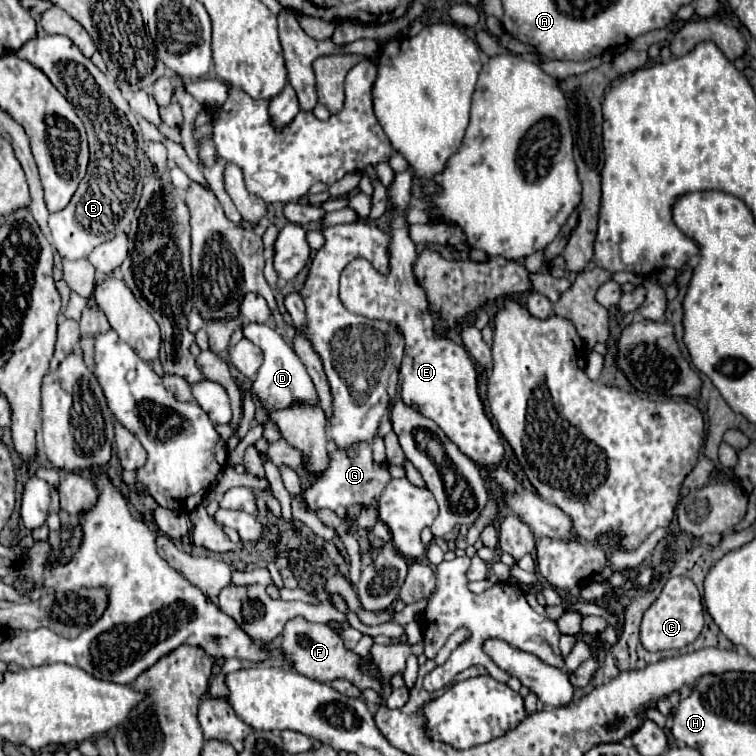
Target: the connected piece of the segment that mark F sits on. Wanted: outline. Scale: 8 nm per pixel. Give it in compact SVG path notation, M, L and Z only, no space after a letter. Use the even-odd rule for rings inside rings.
M301 616L289 620L285 624L285 630L283 630L283 642L281 642L281 648L289 654L291 662L293 662L293 670L295 672L301 672L309 678L315 678L319 682L327 682L327 680L337 680L337 678L345 678L349 682L357 682L357 688L359 690L367 690L367 688L373 688L373 690L381 690L381 682L371 678L366 672L362 671L361 656L357 656L353 650L349 650L341 636L331 630L327 624L315 624L315 622L309 622Z

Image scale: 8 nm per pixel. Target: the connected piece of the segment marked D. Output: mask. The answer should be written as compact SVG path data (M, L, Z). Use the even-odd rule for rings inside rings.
M251 322L251 324L243 326L243 336L247 340L251 340L253 344L257 344L265 354L265 360L259 368L257 380L253 382L253 394L263 402L265 410L285 408L285 406L289 406L293 402L301 402L301 400L309 402L309 404L317 404L317 394L315 394L313 382L311 382L305 366L301 364L295 350L283 340L283 336L275 328L271 328L269 324Z

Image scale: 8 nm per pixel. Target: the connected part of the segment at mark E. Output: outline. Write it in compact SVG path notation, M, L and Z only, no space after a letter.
M411 172L395 174L395 180L389 188L389 198L397 208L397 214L391 222L393 240L389 246L389 274L383 276L375 272L369 262L351 262L341 274L341 302L353 314L389 320L401 328L405 336L405 356L399 372L403 402L437 422L447 438L455 442L459 450L477 466L483 470L497 468L503 462L505 448L499 432L485 414L485 406L477 390L475 360L461 344L451 342L449 338L435 332L435 320L429 316L429 312L425 312L425 290L421 284L417 284L417 276L413 276L417 250L407 236L407 222L403 216L411 204Z

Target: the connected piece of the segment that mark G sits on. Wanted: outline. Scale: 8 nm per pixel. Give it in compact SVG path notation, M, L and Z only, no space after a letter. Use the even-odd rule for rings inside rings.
M357 444L357 452L341 452L341 448L333 450L329 454L329 464L317 480L313 480L305 488L305 498L309 506L321 506L331 508L341 518L345 516L345 510L355 500L364 500L364 506L373 506L378 509L379 498L383 492L383 486L391 480L385 466L373 464L373 451L369 444Z

